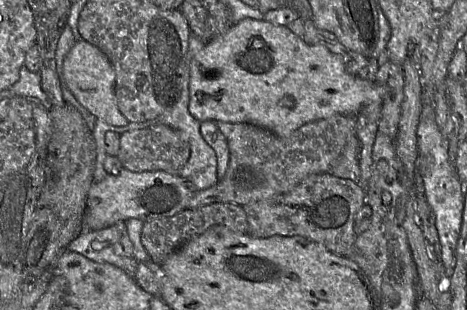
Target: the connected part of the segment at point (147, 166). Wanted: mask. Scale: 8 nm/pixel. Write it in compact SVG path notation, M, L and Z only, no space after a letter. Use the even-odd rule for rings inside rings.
M166 125L124 132L120 135L120 148L116 155L123 167L132 172L165 171L180 175L190 157L190 145L180 133Z

